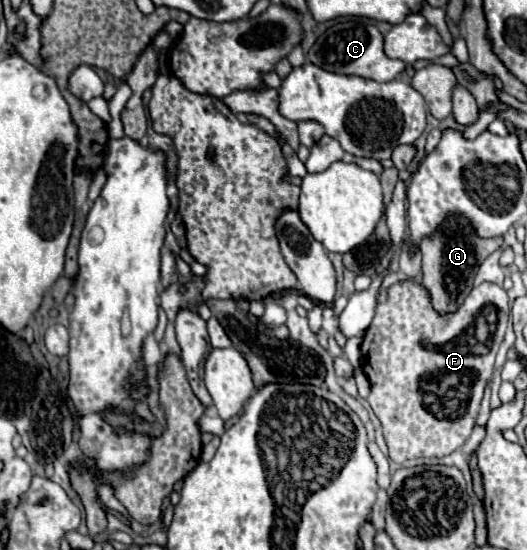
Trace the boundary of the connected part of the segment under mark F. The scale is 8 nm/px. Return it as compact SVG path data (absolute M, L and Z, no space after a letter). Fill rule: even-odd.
M401 281L389 289L387 301L377 305L377 313L363 337L361 367L371 381L367 401L383 425L389 457L395 463L417 457L439 459L465 443L473 431L485 383L491 379L495 355L507 331L509 313L507 291L493 283L473 287L465 303L445 317L433 311L429 295L419 281Z

